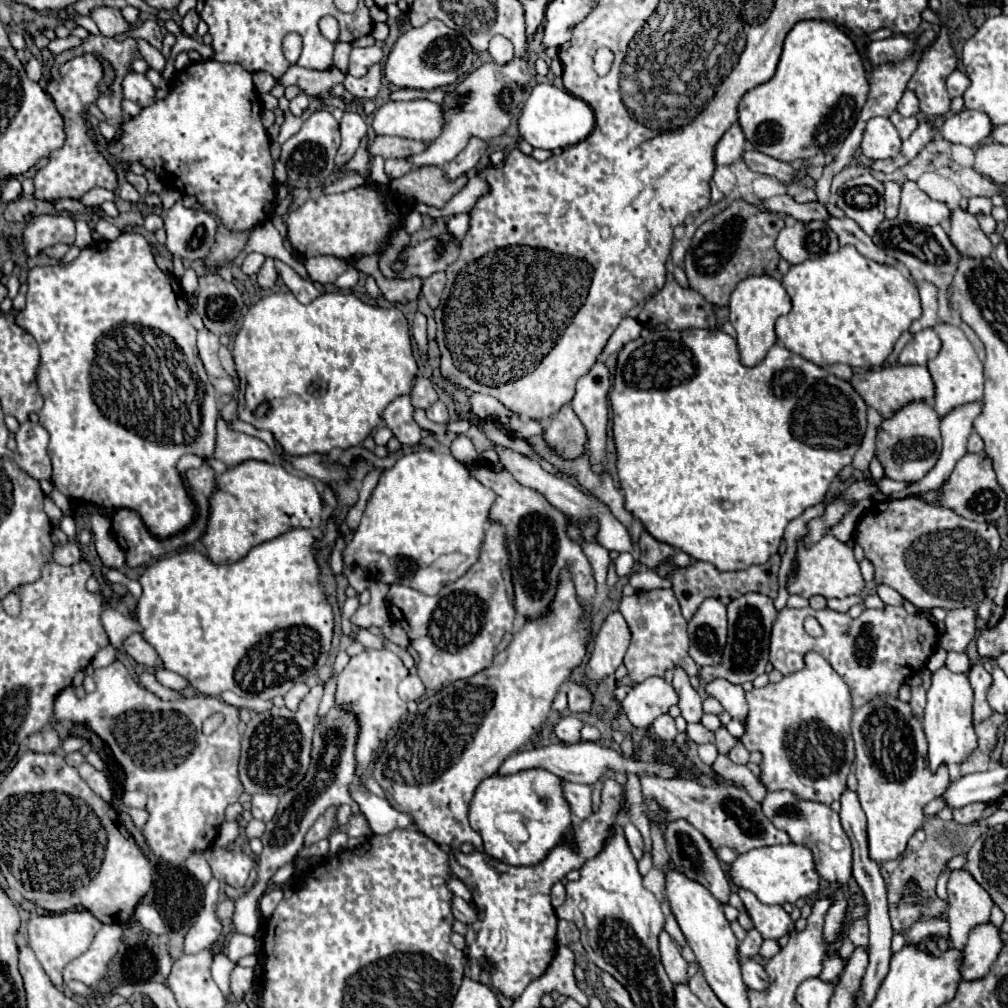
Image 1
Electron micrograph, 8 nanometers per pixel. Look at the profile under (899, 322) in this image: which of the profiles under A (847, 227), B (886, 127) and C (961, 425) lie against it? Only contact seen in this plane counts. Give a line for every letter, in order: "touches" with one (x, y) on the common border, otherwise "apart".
A: touches (867, 257)
B: apart
C: apart

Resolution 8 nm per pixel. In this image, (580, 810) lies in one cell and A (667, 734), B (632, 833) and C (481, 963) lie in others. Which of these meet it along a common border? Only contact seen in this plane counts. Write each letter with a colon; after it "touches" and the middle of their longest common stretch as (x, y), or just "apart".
A: apart
B: apart
C: touches (586, 817)

